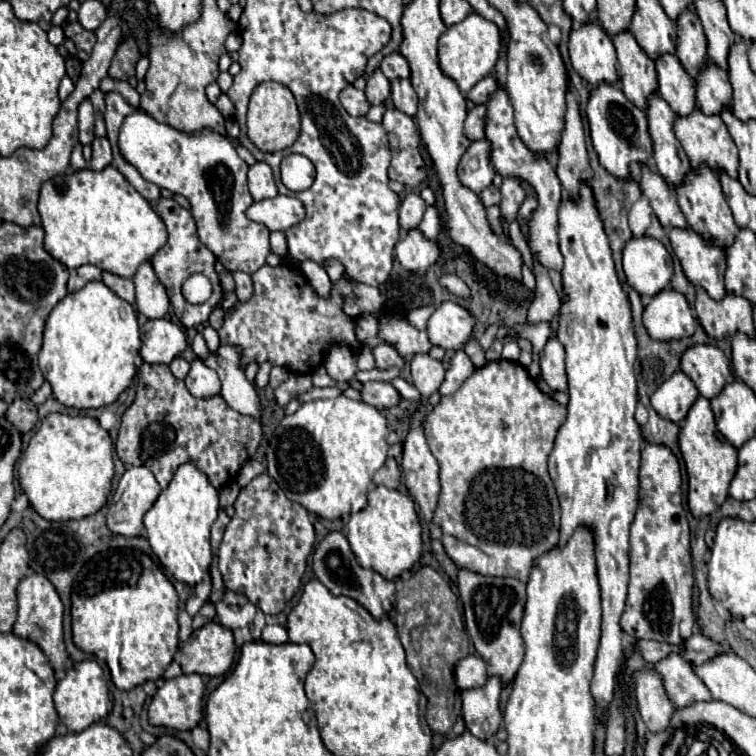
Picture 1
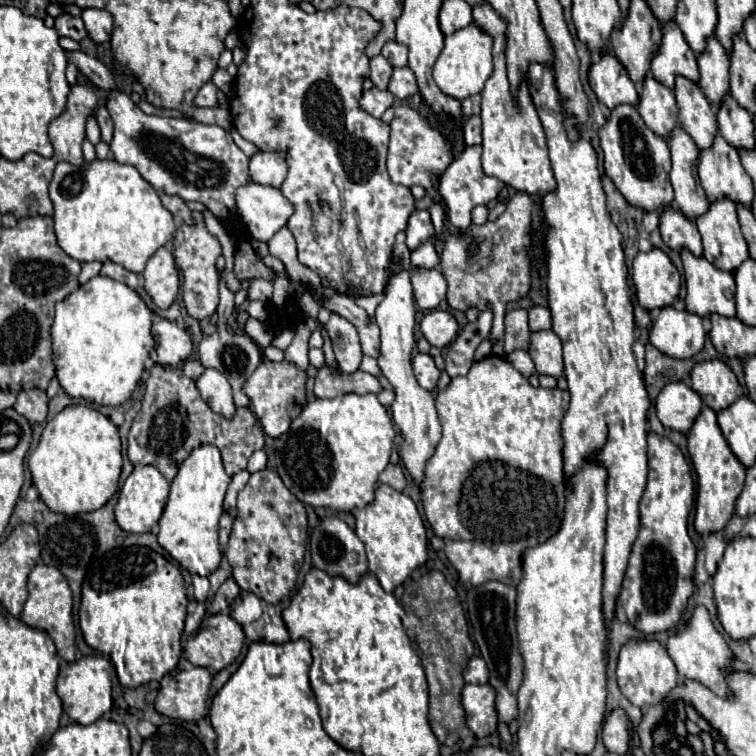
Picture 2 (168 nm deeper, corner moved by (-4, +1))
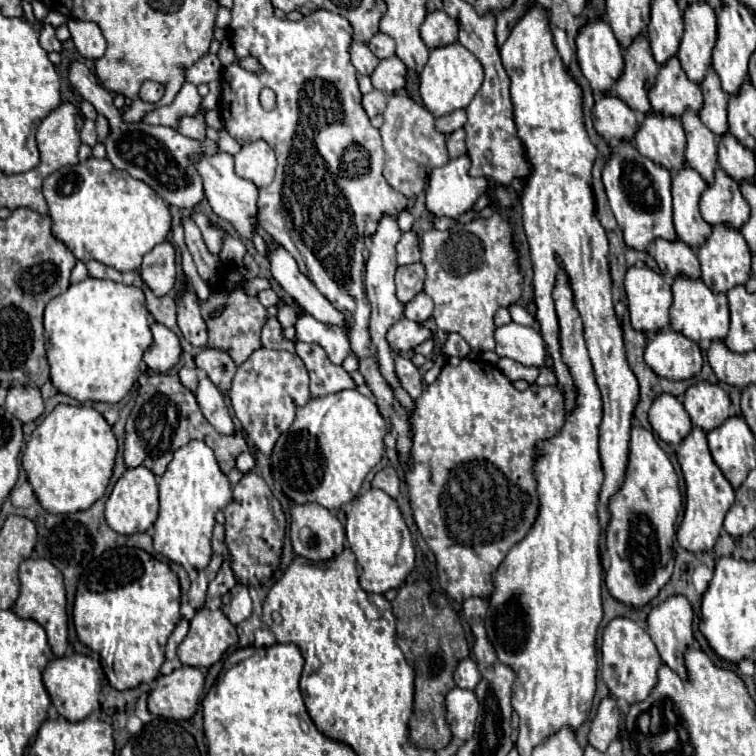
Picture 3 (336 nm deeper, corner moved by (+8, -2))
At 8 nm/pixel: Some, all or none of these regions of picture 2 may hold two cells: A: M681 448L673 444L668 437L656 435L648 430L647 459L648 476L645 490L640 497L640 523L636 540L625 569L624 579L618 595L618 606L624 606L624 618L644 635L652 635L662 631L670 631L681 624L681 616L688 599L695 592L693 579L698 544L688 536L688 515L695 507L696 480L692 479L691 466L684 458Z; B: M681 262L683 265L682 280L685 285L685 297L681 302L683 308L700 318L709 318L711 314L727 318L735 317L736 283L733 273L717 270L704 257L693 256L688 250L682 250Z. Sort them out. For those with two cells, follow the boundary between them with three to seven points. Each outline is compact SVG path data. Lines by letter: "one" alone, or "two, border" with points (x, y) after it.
A: one
B: one

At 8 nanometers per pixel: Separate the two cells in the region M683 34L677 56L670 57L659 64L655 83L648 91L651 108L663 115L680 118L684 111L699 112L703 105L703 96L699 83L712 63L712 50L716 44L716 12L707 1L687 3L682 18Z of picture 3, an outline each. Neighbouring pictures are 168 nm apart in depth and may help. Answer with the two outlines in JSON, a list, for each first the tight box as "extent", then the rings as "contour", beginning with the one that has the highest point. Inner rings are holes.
[{"extent":[677,1,717,84],"contour":[[[707,1],[687,3],[682,24],[677,59],[686,76],[699,84],[712,63],[712,50],[717,37],[716,12]]]},{"extent":[647,56,703,118],"contour":[[[677,56],[659,64],[655,83],[647,96],[654,111],[677,118],[686,110],[699,112],[703,105],[699,84],[686,76]]]}]

